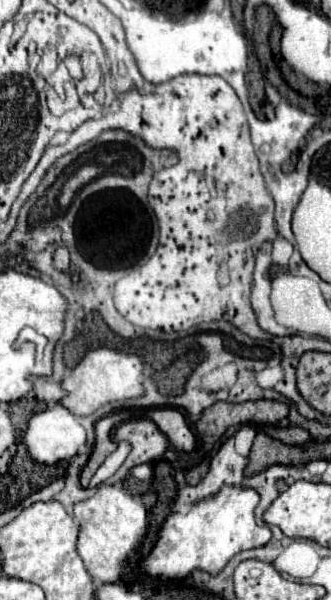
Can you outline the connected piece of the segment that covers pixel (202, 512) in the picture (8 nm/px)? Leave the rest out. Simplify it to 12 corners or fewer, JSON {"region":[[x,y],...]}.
{"region":[[222,487],[168,515],[138,565],[164,581],[218,575],[262,547],[254,489]]}

